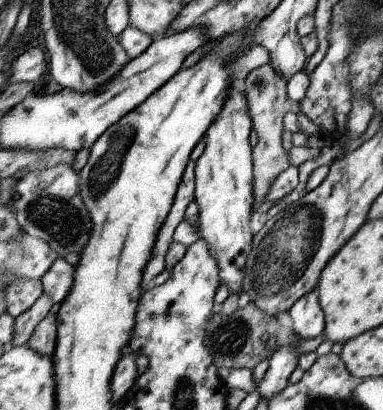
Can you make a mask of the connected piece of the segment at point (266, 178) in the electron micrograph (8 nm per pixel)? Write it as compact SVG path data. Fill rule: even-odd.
M265 64L251 71L245 79L245 96L247 97L249 114L253 128L259 137L258 143L253 147L253 194L254 204L266 202L270 186L283 171L291 166L289 155L282 146L282 133L284 133L283 117L286 113L284 103L287 81L280 77L270 64Z

